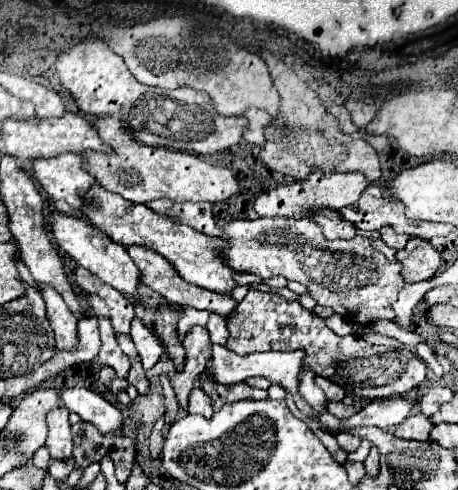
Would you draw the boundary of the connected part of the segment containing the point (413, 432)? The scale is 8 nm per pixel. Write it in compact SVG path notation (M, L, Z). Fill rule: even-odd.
M412 414L402 424L396 426L394 434L398 438L404 438L404 440L422 440L422 442L426 442L426 440L430 440L430 430L432 430L432 424L424 414Z

